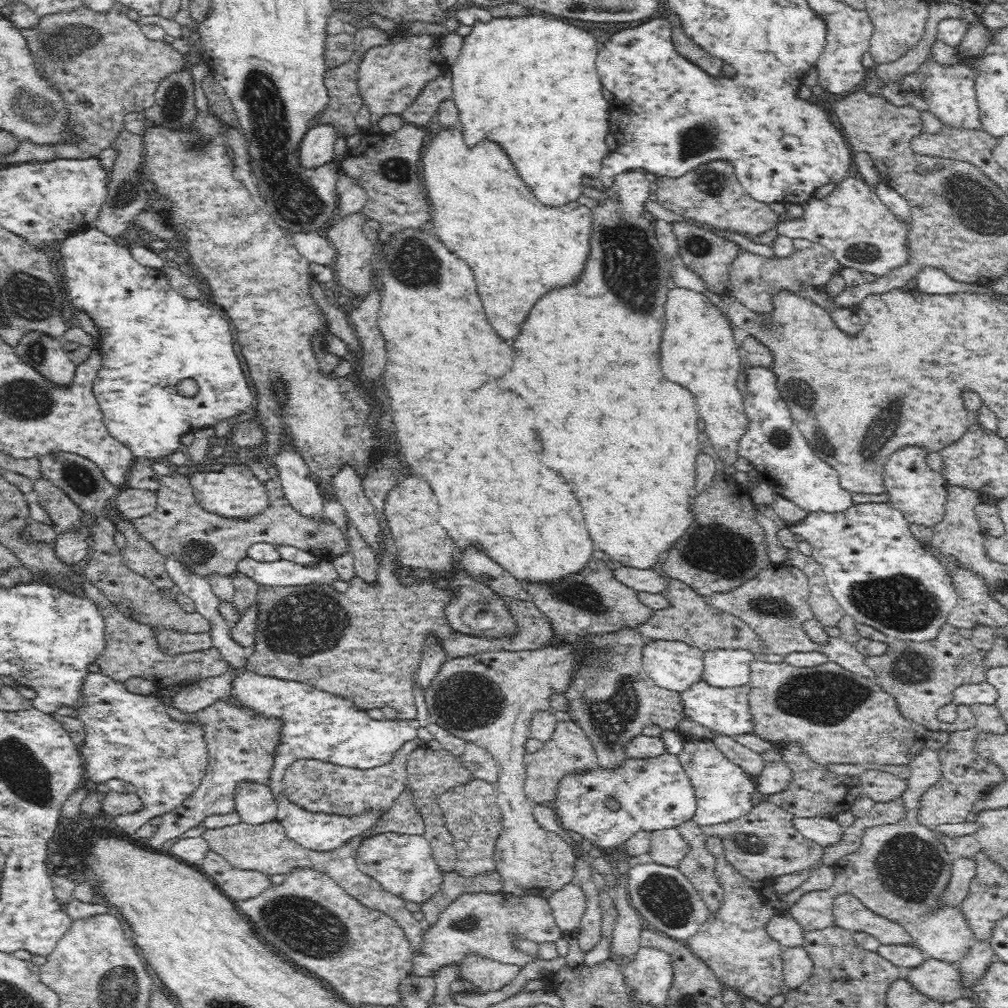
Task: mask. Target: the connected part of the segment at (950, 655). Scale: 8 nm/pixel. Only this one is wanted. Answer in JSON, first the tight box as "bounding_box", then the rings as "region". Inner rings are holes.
{"bounding_box":[867,623,986,733],"region":[[[944,623],[932,641],[890,640],[886,654],[872,656],[867,659],[867,663],[875,672],[874,679],[878,686],[896,698],[902,716],[932,730],[953,733],[974,728],[975,716],[971,708],[969,705],[957,705],[954,722],[942,722],[938,718],[938,710],[954,703],[953,691],[956,688],[971,684],[972,680],[975,684],[986,681],[983,659],[978,651],[971,640],[963,638],[957,629]],[[964,672],[970,676],[962,676]]]}

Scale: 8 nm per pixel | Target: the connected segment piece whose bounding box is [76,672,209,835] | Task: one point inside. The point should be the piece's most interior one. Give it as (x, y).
(131, 737)

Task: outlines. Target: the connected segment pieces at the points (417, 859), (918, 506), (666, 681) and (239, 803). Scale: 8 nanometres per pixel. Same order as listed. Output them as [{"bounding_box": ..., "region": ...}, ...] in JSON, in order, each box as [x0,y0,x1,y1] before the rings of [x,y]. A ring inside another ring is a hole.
[{"bounding_box":[357,832,444,904],"region":[[[395,832],[366,837],[357,848],[357,865],[392,894],[401,896],[405,902],[418,904],[432,900],[432,896],[440,890],[444,872],[434,860],[426,837]]]},{"bounding_box":[882,444,947,527],"region":[[[904,444],[886,456],[882,483],[886,486],[888,503],[898,509],[910,523],[932,527],[944,516],[944,502],[947,498],[947,480],[941,473],[935,472],[926,463],[925,448],[917,444]]]},{"bounding_box":[640,641,704,693],"region":[[[646,641],[642,648],[640,667],[648,677],[660,689],[674,690],[674,693],[682,693],[690,686],[702,681],[704,654],[699,649],[689,646],[682,641]]]},{"bounding_box":[234,780,276,825],"region":[[[242,780],[234,788],[234,812],[238,812],[242,823],[257,825],[274,821],[276,799],[267,784]]]}]

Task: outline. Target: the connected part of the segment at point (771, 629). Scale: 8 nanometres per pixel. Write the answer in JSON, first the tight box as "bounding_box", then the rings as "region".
{"bounding_box":[705,564,820,656],"region":[[[790,564],[763,568],[754,578],[746,580],[728,590],[712,592],[705,597],[705,602],[719,609],[723,614],[732,614],[743,621],[764,641],[768,653],[786,656],[791,653],[817,651],[820,644],[812,642],[802,623],[814,617],[811,606],[808,606],[809,582],[798,567]]]}

